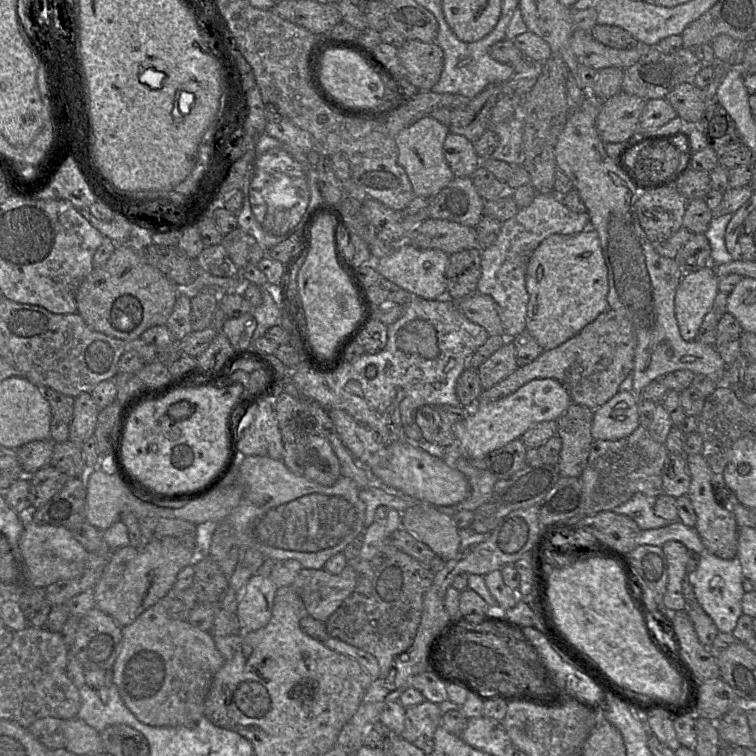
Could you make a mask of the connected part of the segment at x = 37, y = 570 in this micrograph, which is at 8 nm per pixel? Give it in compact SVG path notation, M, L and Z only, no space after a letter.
M25 521L19 548L30 573L32 588L46 588L56 581L81 576L89 553L69 529L30 521Z

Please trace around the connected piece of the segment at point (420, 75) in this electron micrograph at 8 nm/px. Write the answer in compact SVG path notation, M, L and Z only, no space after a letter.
M406 40L398 49L398 57L406 70L406 79L420 91L431 91L439 81L444 66L444 52L435 43Z

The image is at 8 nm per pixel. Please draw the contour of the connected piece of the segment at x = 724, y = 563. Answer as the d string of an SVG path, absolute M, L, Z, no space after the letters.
M705 551L700 554L697 569L691 574L691 584L700 607L714 621L719 632L732 633L742 615L741 600L745 593L742 567L737 557L725 560Z

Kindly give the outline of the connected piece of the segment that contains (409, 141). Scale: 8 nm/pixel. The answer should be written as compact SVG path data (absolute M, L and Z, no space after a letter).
M426 115L394 136L398 163L405 170L415 196L431 198L455 177L443 151L443 144L449 133L445 125Z

